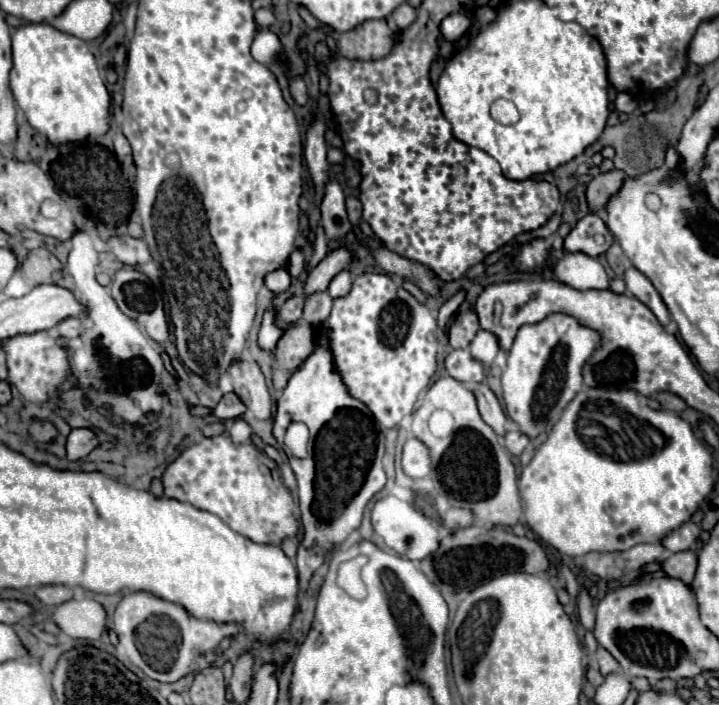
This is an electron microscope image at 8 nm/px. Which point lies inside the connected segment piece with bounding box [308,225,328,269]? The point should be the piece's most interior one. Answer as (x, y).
(320, 248)

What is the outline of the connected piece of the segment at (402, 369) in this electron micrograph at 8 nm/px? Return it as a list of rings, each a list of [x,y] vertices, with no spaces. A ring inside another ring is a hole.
[[[364,273],[354,279],[352,289],[346,297],[334,299],[326,327],[332,331],[332,353],[336,369],[342,373],[350,395],[366,403],[378,423],[382,423],[384,427],[396,427],[406,415],[414,411],[420,391],[428,387],[436,371],[436,321],[430,315],[428,307],[418,303],[412,295],[400,295],[398,287],[388,275]]]

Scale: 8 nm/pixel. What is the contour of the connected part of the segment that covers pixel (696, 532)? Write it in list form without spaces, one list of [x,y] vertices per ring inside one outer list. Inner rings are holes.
[[[688,521],[684,523],[684,527],[678,527],[676,531],[670,531],[668,535],[664,535],[662,539],[662,545],[668,549],[668,551],[688,551],[696,545],[700,537],[700,529],[696,523]]]

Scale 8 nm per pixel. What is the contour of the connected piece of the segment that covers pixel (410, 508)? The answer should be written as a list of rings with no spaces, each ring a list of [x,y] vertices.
[[[396,497],[380,499],[372,509],[372,527],[384,539],[384,545],[398,555],[404,555],[412,561],[422,561],[438,547],[438,529],[424,517],[412,503],[404,503]]]

